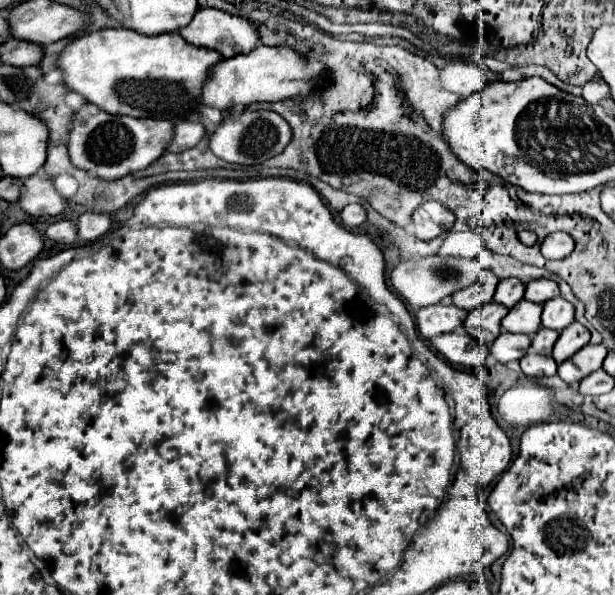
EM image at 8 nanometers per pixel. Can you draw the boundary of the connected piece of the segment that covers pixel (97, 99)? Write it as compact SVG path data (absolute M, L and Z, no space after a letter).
M106 28L70 42L62 50L58 66L70 90L110 114L170 120L176 124L196 112L196 106L202 102L202 84L206 84L210 68L218 60L222 60L218 52L194 48L178 32L146 36L136 30Z

